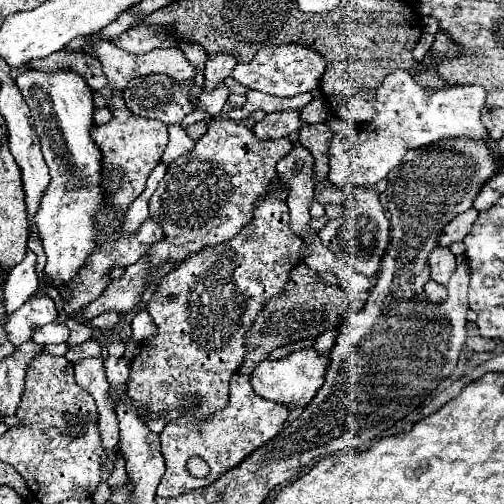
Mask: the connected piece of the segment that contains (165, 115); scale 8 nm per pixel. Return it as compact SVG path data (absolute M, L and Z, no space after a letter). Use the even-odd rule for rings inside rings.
M148 74L148 76L136 76L128 82L128 86L124 88L124 102L132 114L160 120L170 126L170 124L180 124L184 116L194 110L192 96L200 96L200 94L202 88L198 84L194 88L184 88L166 74Z

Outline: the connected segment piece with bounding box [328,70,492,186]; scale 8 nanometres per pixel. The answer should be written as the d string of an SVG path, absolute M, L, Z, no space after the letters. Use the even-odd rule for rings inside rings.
M406 70L390 72L374 94L376 116L370 122L356 124L354 132L336 134L330 140L330 182L336 186L374 186L402 162L408 150L440 138L492 142L480 120L484 100L486 90L482 86L442 86L430 90L418 86L414 76Z

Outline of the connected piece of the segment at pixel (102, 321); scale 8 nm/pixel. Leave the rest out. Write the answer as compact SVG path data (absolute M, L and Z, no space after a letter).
M100 314L90 322L92 328L116 328L120 320L120 314Z

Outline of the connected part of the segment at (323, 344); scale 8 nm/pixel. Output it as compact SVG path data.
M336 328L334 330L326 330L326 332L322 332L318 338L316 338L316 342L314 342L314 348L320 352L320 354L328 354L330 352L330 348L334 346L334 340L336 340Z

